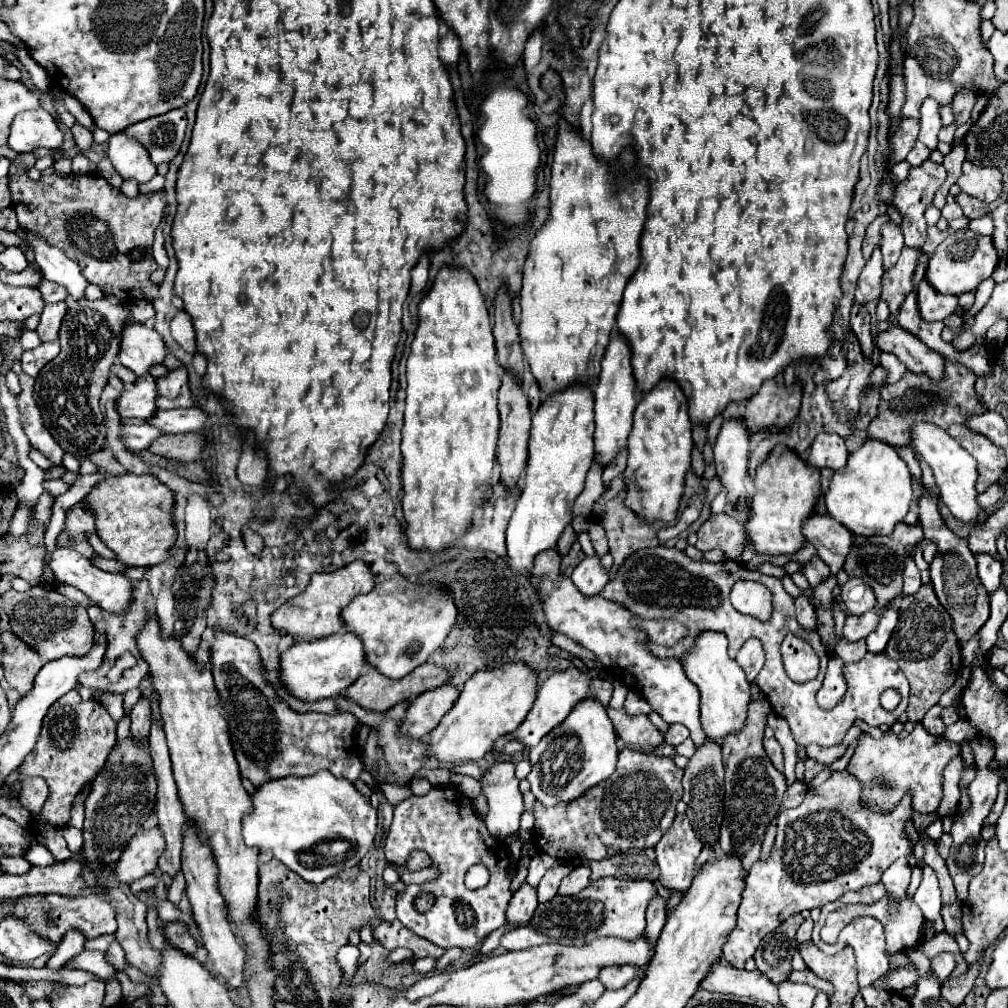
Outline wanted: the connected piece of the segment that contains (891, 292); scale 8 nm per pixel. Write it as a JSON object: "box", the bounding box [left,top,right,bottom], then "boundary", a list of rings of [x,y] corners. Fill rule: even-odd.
{"box":[882,247,922,313],"boundary":[[[904,247],[898,263],[890,271],[884,273],[884,277],[882,277],[882,299],[888,303],[890,313],[896,313],[902,307],[906,295],[910,295],[914,291],[912,277],[914,277],[914,271],[918,267],[920,257],[922,257],[920,249]]]}

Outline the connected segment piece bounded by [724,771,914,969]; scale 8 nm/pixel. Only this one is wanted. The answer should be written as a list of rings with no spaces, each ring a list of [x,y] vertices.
[[[848,771],[834,773],[826,783],[816,789],[810,789],[796,809],[784,809],[778,813],[778,835],[772,855],[768,861],[756,861],[750,869],[746,877],[746,889],[742,893],[742,903],[738,909],[736,927],[724,943],[724,959],[732,967],[742,969],[746,959],[754,957],[764,935],[774,931],[788,917],[836,901],[848,891],[858,891],[862,887],[880,883],[882,873],[898,857],[906,857],[914,851],[910,835],[906,831],[906,821],[912,819],[910,795],[906,795],[892,813],[872,813],[860,805],[860,789],[862,785]]]

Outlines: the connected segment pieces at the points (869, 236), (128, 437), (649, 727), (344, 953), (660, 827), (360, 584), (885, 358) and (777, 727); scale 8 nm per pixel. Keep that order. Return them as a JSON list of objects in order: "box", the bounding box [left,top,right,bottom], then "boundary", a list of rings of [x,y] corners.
[{"box":[862,215,890,259],"boundary":[[[878,215],[878,217],[870,223],[870,227],[868,227],[868,231],[866,231],[864,245],[862,245],[864,259],[868,259],[868,257],[872,255],[872,251],[878,247],[878,243],[880,243],[880,227],[882,227],[886,221],[890,221],[888,215]]]},{"box":[120,423,162,451],"boundary":[[[146,423],[144,425],[124,425],[120,433],[122,443],[130,447],[132,451],[144,451],[150,445],[150,441],[154,441],[158,435],[162,433]]]},{"box":[608,707,664,747],"boundary":[[[608,707],[610,721],[614,723],[616,733],[626,743],[638,743],[644,747],[652,747],[664,741],[664,735],[650,723],[648,715],[634,715],[630,717],[624,709],[612,709]]]},{"box":[336,945,360,986],"boundary":[[[345,945],[342,946],[337,953],[336,959],[343,971],[343,981],[346,986],[350,985],[355,971],[358,967],[358,957],[360,955],[357,946]]]},{"box":[534,749,682,861],"boundary":[[[624,749],[618,755],[616,771],[606,781],[592,787],[576,801],[556,807],[544,807],[540,803],[534,805],[534,817],[536,817],[534,845],[538,851],[556,857],[558,861],[610,859],[618,853],[624,853],[630,847],[640,847],[640,849],[654,847],[662,839],[666,829],[670,829],[676,817],[676,803],[680,799],[682,799],[682,769],[676,767],[672,759]]]},{"box":[270,559,376,641],"boundary":[[[360,559],[332,573],[318,573],[312,577],[308,587],[300,595],[292,597],[270,615],[270,623],[276,631],[282,631],[286,635],[296,635],[298,641],[314,641],[336,633],[344,633],[340,611],[352,601],[352,597],[368,593],[374,587],[374,579],[376,577],[372,575],[370,567]]]},{"box":[880,353,908,383],"boundary":[[[882,353],[882,355],[880,355],[880,365],[886,367],[886,369],[890,371],[890,375],[888,375],[888,383],[902,379],[904,373],[908,371],[906,365],[904,365],[894,353]]]},{"box":[768,713,796,785],"boundary":[[[770,713],[768,715],[768,725],[774,729],[774,737],[778,739],[778,743],[782,745],[782,749],[784,749],[784,761],[786,761],[786,771],[784,771],[784,775],[786,775],[786,781],[788,781],[788,785],[792,785],[794,781],[796,781],[796,777],[794,777],[794,765],[796,765],[796,741],[794,741],[794,737],[792,737],[792,733],[790,733],[790,727],[788,727],[788,723],[782,719],[782,717],[778,717],[778,715],[774,715],[774,713]]]}]

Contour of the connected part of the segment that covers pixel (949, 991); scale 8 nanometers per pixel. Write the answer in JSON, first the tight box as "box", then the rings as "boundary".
{"box":[942,959,982,1007],"boundary":[[[982,959],[976,965],[970,965],[966,975],[958,977],[958,979],[946,979],[942,983],[942,999],[948,1001],[950,1005],[958,1007],[964,1003],[964,997],[970,993],[970,989],[974,987],[974,979],[978,977],[978,971],[982,967]]]}

